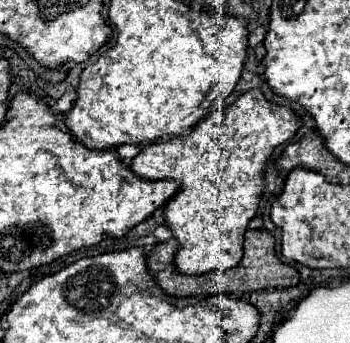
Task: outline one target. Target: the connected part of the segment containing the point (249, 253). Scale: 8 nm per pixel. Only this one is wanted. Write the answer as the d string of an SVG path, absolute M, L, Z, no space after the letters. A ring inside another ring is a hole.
M265 229L247 230L245 241L243 241L243 259L237 267L227 269L227 271L209 271L209 273L203 273L203 275L183 275L173 265L175 251L177 251L177 241L169 239L165 243L155 245L147 253L149 275L157 281L157 285L167 295L173 295L173 297L199 297L199 295L217 295L217 293L243 295L243 293L267 289L267 287L283 289L283 287L293 287L293 285L299 283L297 269L293 269L293 267L289 267L289 265L285 265L277 259L275 239Z

